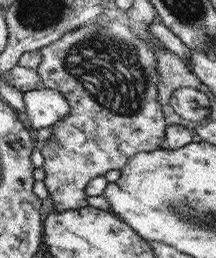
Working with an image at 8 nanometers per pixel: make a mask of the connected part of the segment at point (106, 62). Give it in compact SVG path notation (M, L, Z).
M123 17L113 19L113 23L103 29L91 24L81 26L38 52L41 55L41 64L36 68L41 77L39 89L59 91L71 108L67 117L52 125L53 136L47 139L52 142L43 146L43 170L46 173L43 181L55 210L81 209L88 206L86 187L92 179L113 170L123 172L125 164L133 156L165 148L165 132L169 124L157 93L161 74L157 68L157 57L151 45L133 33Z

